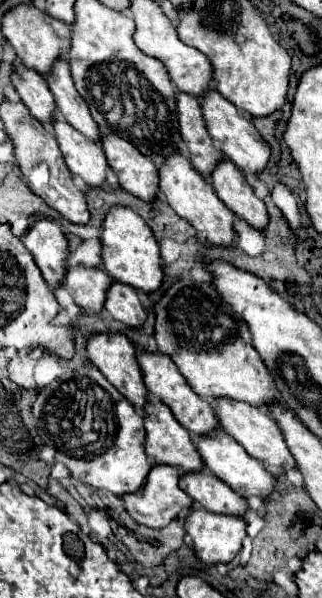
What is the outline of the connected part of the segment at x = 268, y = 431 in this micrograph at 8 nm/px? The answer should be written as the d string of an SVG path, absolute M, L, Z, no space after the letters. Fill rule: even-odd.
M217 399L215 403L215 413L217 413L217 419L219 419L219 425L225 429L225 433L229 433L237 443L241 443L245 447L245 451L267 463L267 465L277 465L277 467L297 467L295 465L295 459L293 455L289 453L287 449L287 443L283 439L283 433L277 425L277 421L263 413L261 409L253 407L253 405L247 405L247 403L241 403L241 401L229 401L229 399Z

